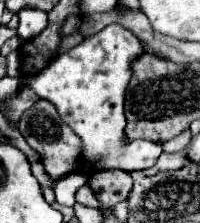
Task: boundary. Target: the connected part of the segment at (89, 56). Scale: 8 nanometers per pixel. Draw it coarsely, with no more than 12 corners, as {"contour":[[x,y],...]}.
{"contour":[[110,24],[20,88],[50,100],[82,140],[78,170],[146,170],[162,146],[126,138],[124,94],[144,46]]}

